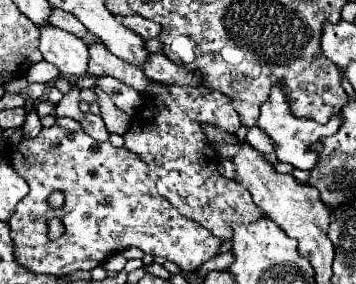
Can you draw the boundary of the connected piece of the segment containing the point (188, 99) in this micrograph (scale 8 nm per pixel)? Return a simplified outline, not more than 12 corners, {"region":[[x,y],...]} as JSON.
{"region":[[89,44],[89,76],[147,96],[125,148],[183,216],[231,238],[263,210],[219,174],[201,124],[237,130],[229,96],[147,80]]}

